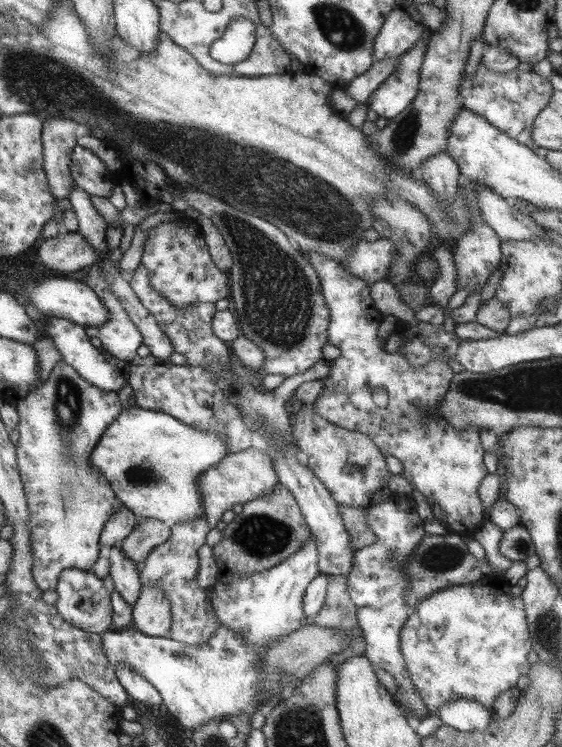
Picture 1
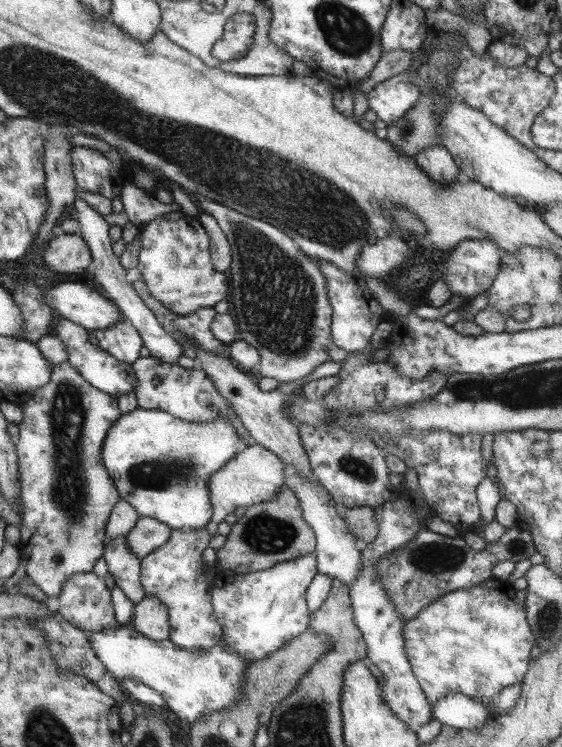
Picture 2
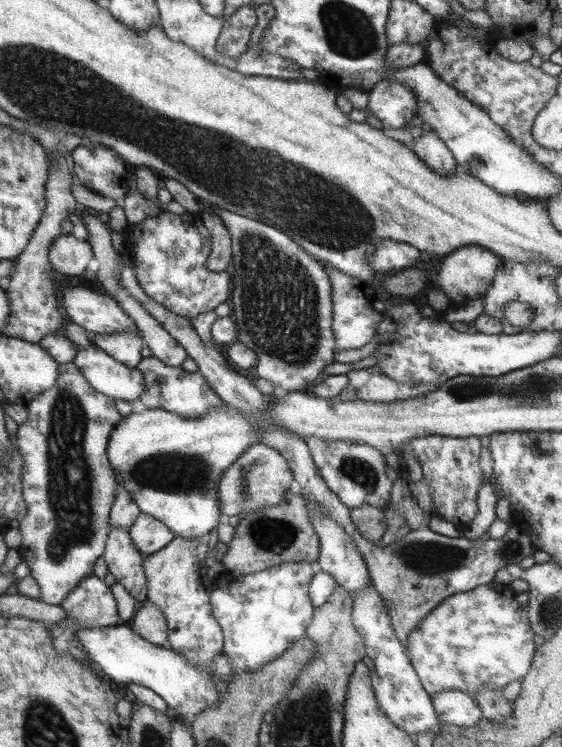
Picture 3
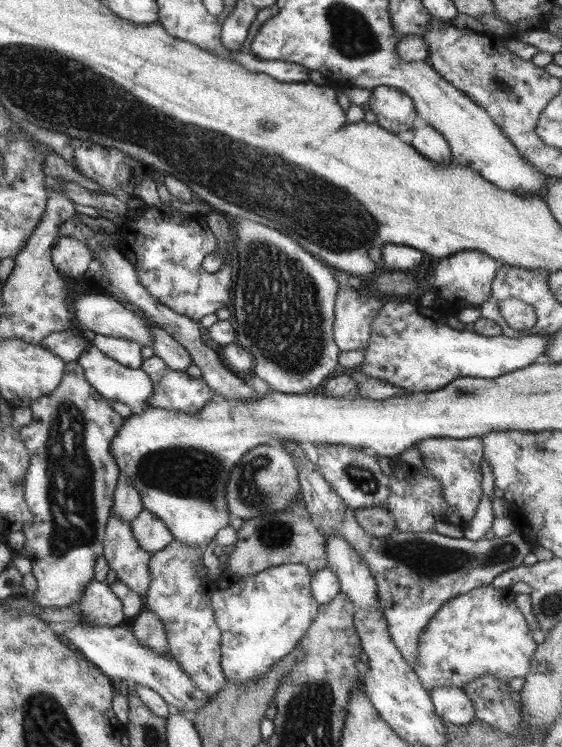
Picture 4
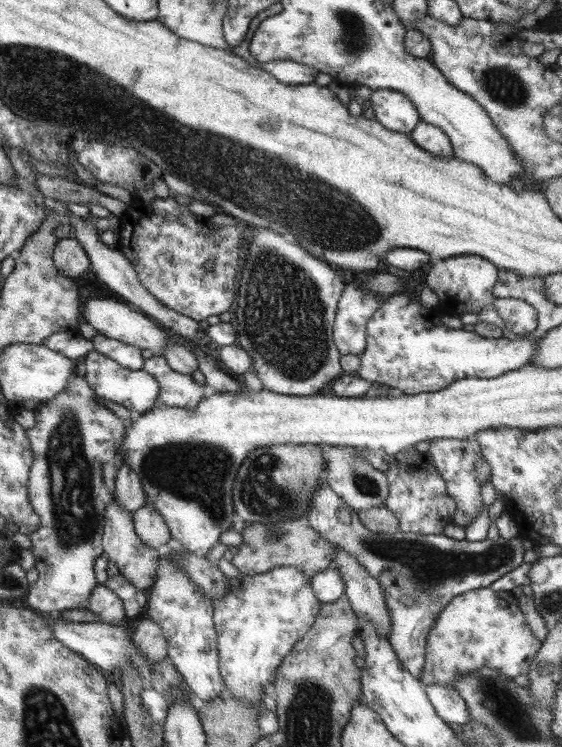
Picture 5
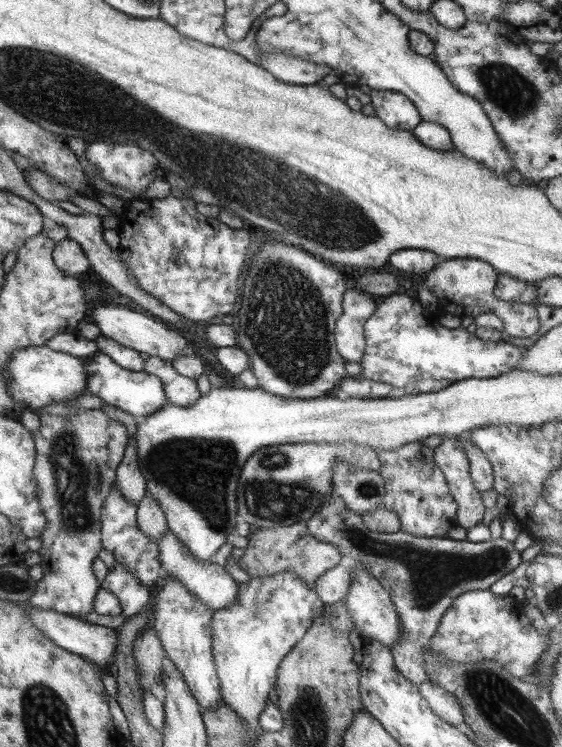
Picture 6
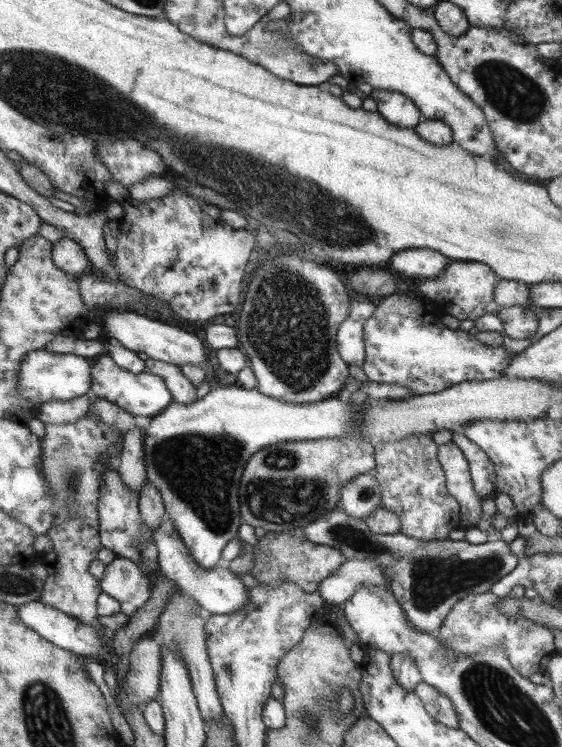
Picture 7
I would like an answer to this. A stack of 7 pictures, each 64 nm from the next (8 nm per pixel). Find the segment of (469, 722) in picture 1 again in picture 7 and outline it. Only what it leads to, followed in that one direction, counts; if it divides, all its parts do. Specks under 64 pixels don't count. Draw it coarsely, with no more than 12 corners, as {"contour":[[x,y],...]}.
{"contour":[[420,682],[413,691],[438,723],[460,728],[450,698]]}

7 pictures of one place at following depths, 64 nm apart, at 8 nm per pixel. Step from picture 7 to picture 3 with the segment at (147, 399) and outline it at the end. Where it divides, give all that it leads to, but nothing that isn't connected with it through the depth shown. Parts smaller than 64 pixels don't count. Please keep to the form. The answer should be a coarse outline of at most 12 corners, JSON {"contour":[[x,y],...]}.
{"contour":[[68,321],[61,329],[76,347],[72,362],[98,392],[138,400],[146,381],[88,340]]}

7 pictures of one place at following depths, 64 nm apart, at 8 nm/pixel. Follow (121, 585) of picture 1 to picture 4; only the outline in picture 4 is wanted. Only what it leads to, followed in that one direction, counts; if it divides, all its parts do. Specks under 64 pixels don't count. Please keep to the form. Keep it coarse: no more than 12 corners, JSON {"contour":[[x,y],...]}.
{"contour":[[110,513],[102,556],[120,582],[145,598],[154,553]]}

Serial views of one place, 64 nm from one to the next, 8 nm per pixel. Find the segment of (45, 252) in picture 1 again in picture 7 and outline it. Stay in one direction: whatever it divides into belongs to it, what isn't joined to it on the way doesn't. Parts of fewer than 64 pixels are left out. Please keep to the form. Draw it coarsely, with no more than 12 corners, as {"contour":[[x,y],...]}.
{"contour":[[66,237],[53,243],[53,262],[75,276],[89,270],[81,244]]}

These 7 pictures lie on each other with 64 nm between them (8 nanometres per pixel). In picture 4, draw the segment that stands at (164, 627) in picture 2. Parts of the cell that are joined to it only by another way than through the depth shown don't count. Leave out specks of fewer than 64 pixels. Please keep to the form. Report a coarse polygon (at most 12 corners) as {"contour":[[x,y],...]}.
{"contour":[[143,610],[128,622],[134,636],[156,654],[169,654],[159,617]]}

